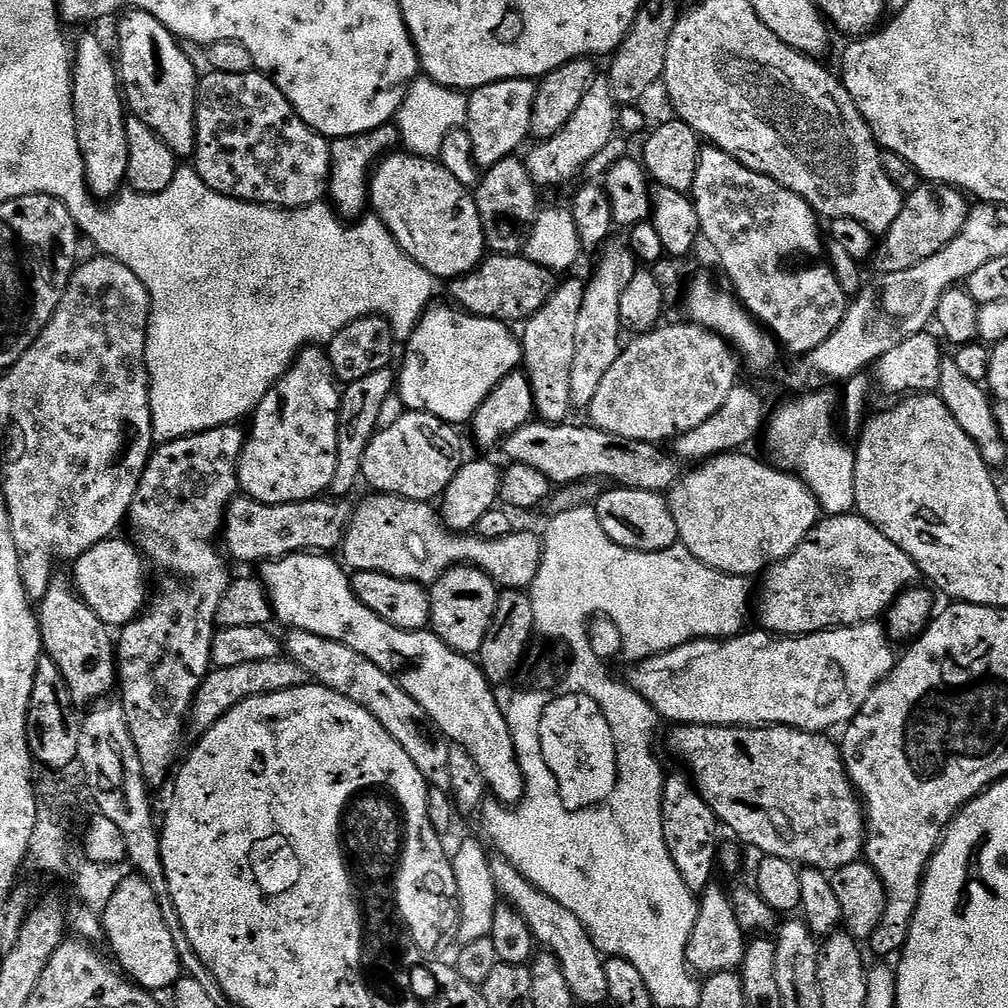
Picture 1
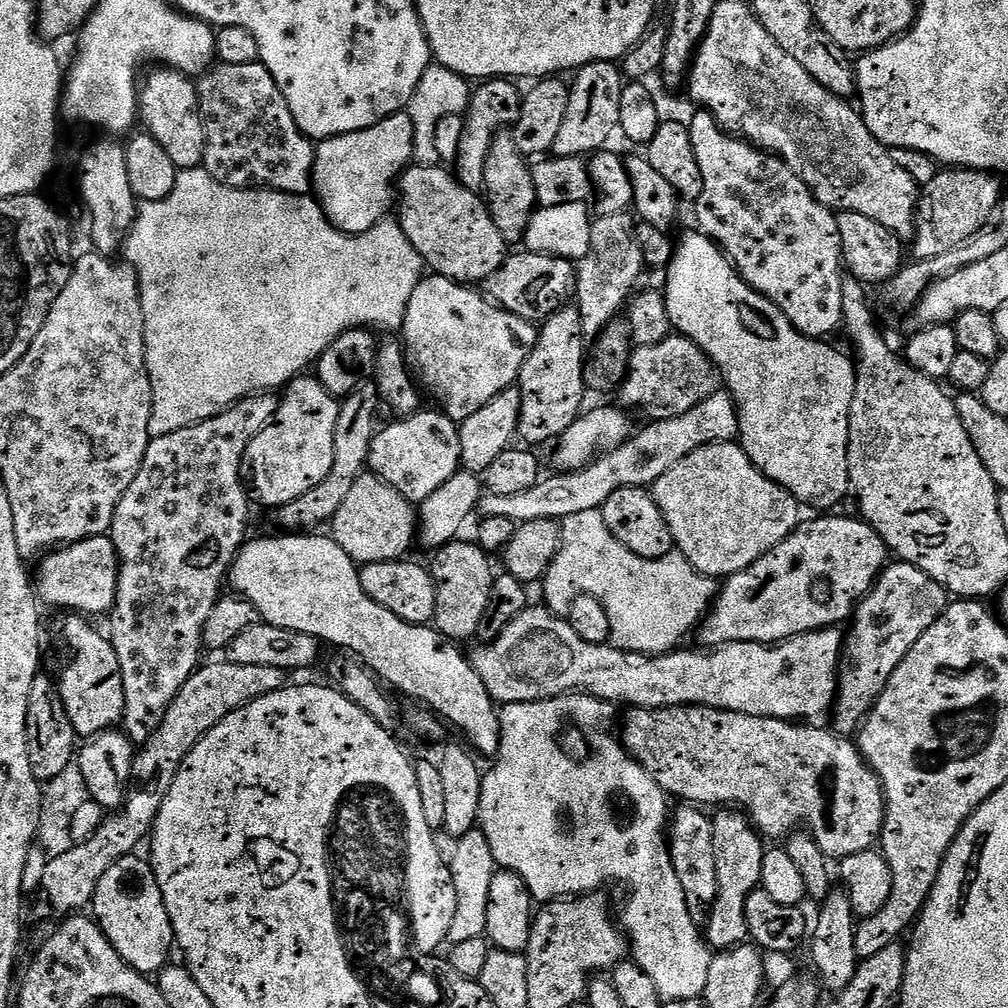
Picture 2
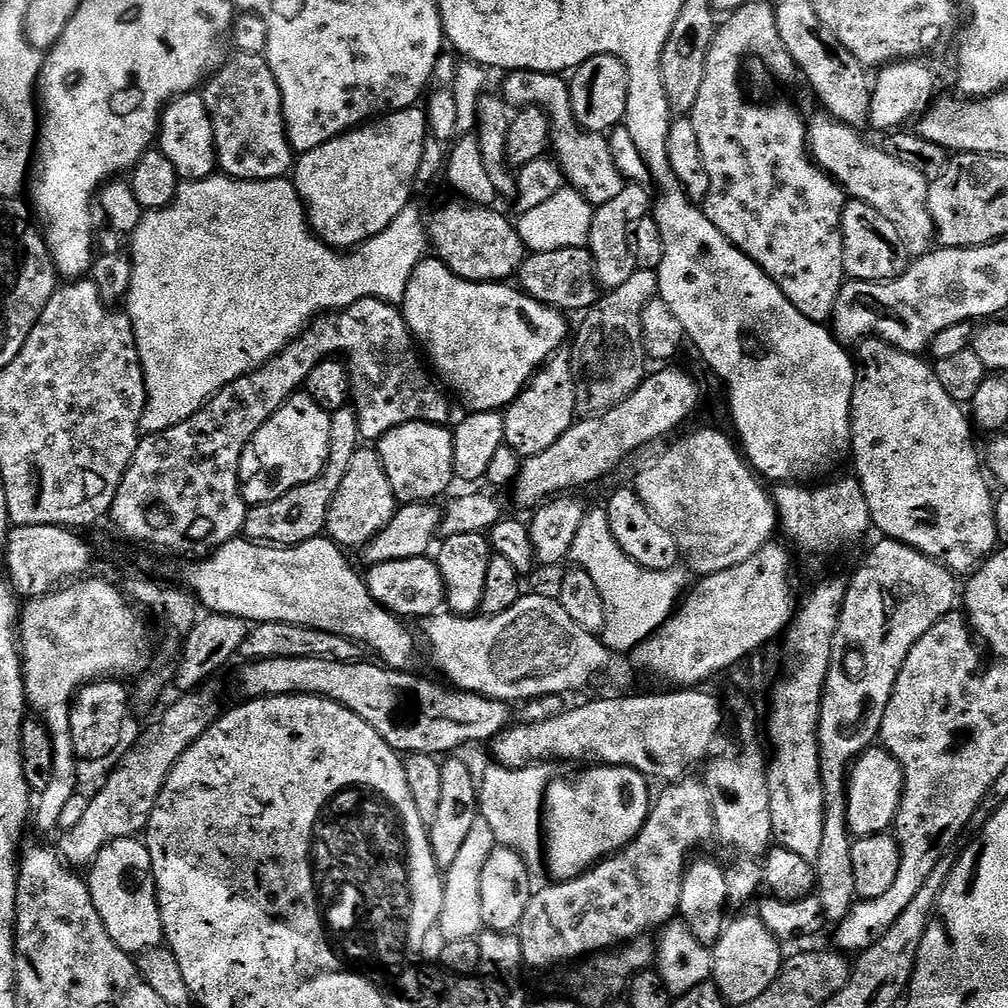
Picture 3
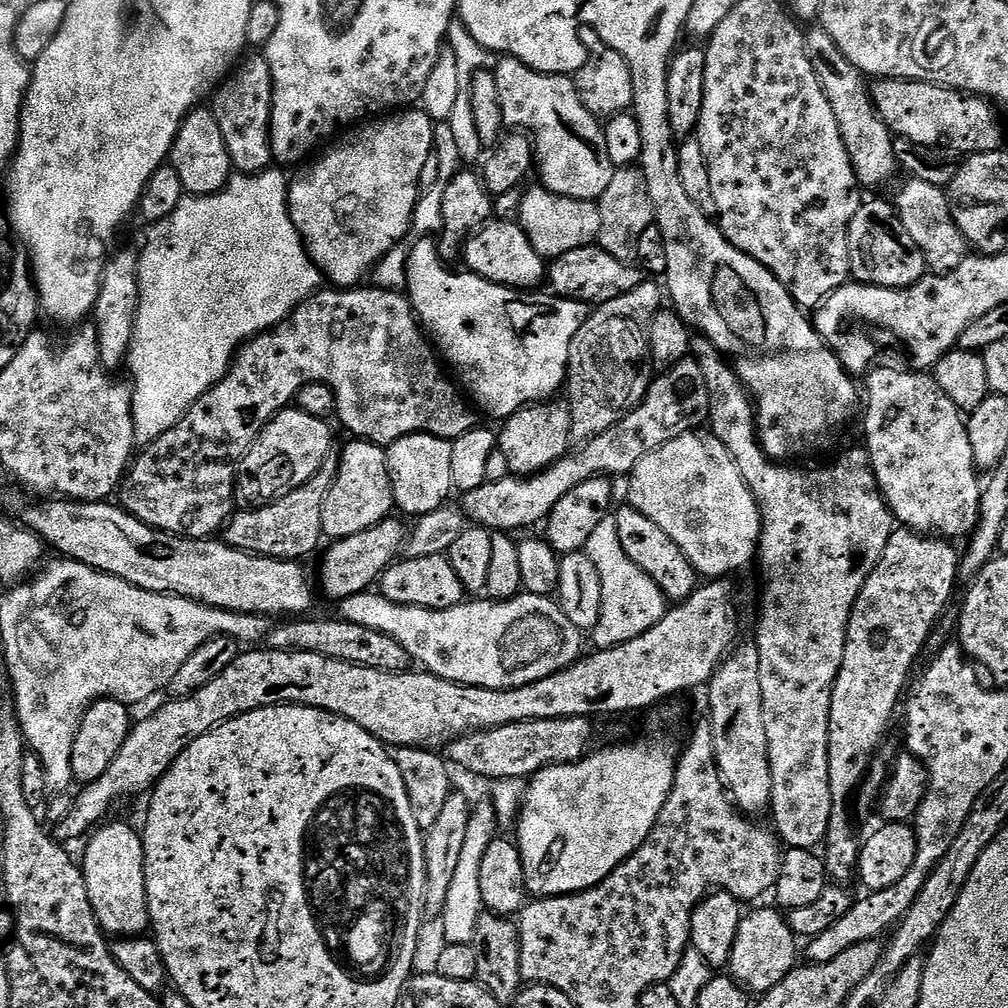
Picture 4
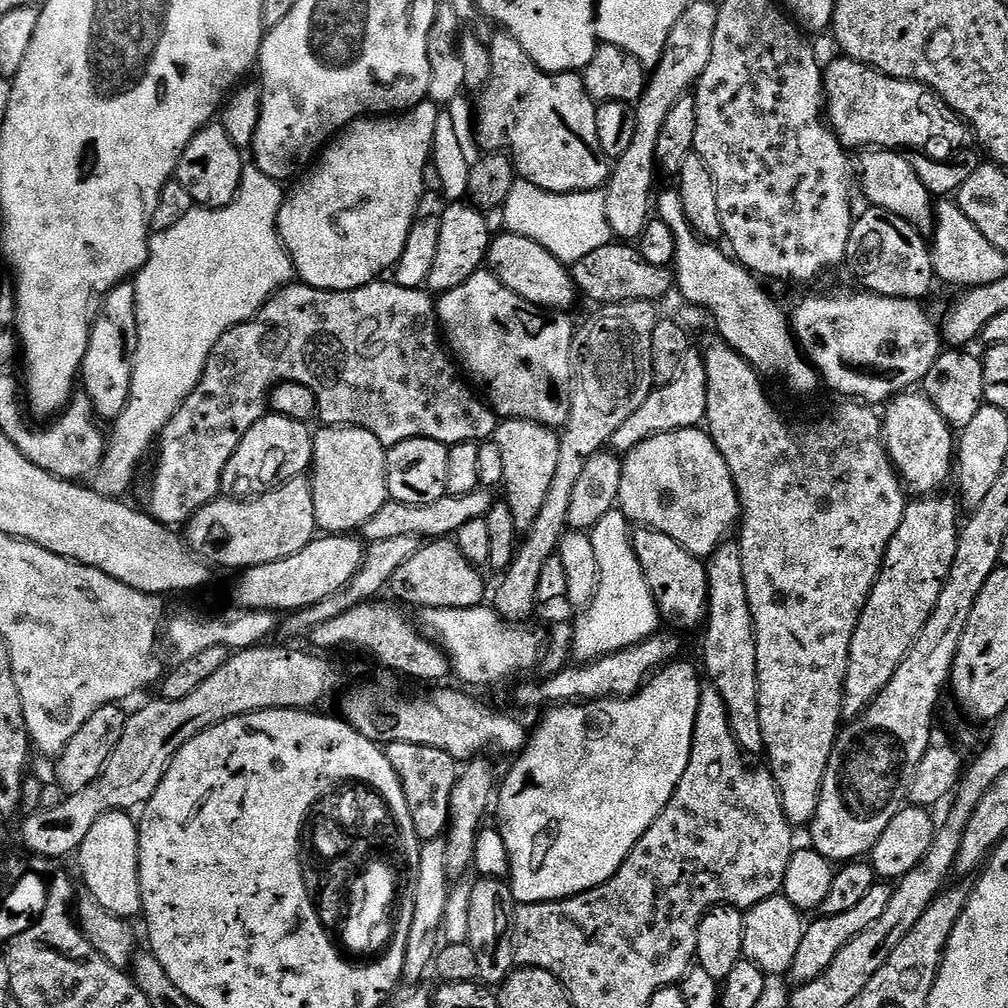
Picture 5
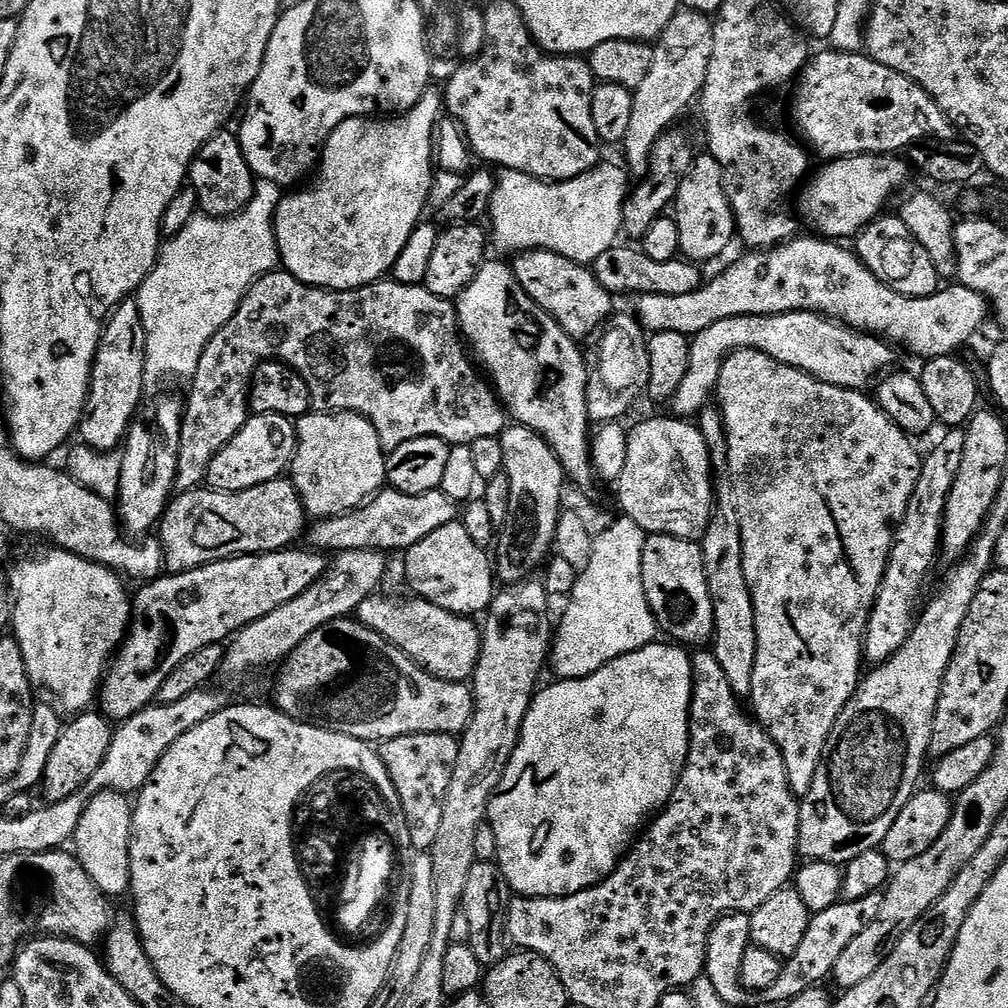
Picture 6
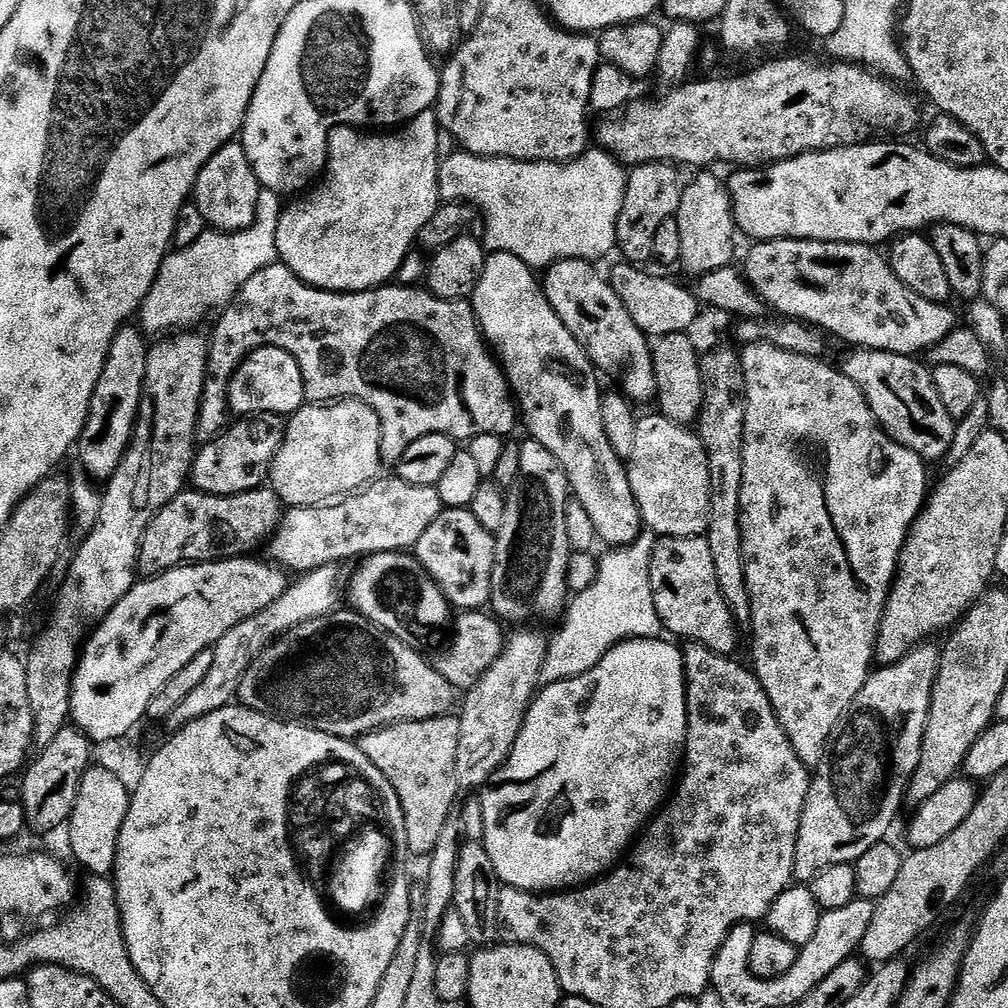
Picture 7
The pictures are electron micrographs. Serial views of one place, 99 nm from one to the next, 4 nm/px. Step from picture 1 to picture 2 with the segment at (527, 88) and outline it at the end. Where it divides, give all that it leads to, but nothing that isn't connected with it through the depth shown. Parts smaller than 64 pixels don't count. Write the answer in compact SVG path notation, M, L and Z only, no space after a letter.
M492 78L473 91L468 111L463 115L462 142L458 142L458 154L454 161L454 175L466 190L479 193L483 189L486 154L490 154L490 142L494 142L498 133L515 124L518 118L522 92L512 84L515 83L508 78Z

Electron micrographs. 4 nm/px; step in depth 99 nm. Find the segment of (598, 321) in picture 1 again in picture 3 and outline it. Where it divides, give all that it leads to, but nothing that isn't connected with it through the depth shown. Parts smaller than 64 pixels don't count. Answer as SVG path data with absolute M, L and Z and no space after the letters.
M625 183L622 194L618 194L614 202L606 202L593 211L590 238L586 247L596 264L596 278L601 289L611 290L622 286L626 278L638 271L634 234L638 234L638 226L649 219L650 209L654 204L653 197L648 197L648 190L642 184Z

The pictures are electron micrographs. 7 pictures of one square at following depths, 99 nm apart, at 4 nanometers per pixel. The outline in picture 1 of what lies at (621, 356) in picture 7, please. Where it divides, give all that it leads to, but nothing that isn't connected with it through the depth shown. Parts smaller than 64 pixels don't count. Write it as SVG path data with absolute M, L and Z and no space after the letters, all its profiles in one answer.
M404 150L385 155L370 173L368 198L371 211L390 230L402 251L414 258L414 262L418 262L418 266L422 266L437 281L451 282L458 276L474 271L485 260L484 227L473 193L435 159L413 156Z

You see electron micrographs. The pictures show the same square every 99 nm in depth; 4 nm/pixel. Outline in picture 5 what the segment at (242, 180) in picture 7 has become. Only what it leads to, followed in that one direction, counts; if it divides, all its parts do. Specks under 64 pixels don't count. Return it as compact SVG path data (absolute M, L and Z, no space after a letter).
M213 122L206 125L198 135L186 146L182 158L176 167L176 179L192 199L193 205L202 208L225 208L240 193L242 174L246 167L241 149L230 142L230 134L226 134L223 124Z

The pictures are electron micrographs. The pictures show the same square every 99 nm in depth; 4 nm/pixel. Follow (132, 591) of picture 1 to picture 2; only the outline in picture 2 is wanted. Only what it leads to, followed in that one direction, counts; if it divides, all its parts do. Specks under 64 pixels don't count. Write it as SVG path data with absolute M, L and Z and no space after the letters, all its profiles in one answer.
M111 535L91 536L77 544L63 545L47 553L39 564L40 569L34 572L34 587L41 605L68 608L64 610L89 618L111 613L116 604L120 573L120 559Z

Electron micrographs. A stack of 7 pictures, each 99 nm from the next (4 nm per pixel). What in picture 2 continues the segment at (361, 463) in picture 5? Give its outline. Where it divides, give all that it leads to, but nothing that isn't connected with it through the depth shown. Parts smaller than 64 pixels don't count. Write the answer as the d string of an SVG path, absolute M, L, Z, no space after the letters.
M365 474L354 482L350 495L343 500L342 506L338 506L338 514L330 521L330 535L357 565L399 560L409 555L412 544L414 548L418 536L418 512L413 501L398 494L394 486L378 476Z

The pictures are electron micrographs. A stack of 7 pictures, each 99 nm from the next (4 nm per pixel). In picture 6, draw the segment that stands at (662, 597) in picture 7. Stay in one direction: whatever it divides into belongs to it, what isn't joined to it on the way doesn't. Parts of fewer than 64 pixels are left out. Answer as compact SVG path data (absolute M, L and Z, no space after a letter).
M655 534L649 535L644 542L644 549L642 549L642 558L640 559L640 565L642 566L642 586L644 587L644 593L646 594L646 602L650 606L652 611L652 617L657 622L659 631L664 632L665 637L671 638L675 643L681 646L689 646L688 644L700 644L696 646L704 646L711 641L716 627L714 626L714 606L710 602L710 590L708 589L708 583L706 582L706 570L704 569L704 554L701 545L694 540L683 540L677 536L657 536Z

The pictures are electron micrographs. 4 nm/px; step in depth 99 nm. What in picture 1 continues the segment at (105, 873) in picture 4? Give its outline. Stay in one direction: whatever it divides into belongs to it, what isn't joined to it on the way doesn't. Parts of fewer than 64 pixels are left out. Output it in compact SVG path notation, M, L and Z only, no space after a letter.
M125 875L124 880L110 897L102 913L102 936L116 955L119 971L133 984L153 993L171 989L180 979L182 969L174 938L166 930L166 918L162 918L162 906L142 877Z

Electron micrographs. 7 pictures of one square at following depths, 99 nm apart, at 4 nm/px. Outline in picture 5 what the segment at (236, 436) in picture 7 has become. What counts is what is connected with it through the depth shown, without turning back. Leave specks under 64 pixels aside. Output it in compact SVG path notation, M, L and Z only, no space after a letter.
M266 414L238 442L238 450L222 470L220 490L228 498L255 498L288 480L303 477L312 467L312 437L309 425L302 420Z

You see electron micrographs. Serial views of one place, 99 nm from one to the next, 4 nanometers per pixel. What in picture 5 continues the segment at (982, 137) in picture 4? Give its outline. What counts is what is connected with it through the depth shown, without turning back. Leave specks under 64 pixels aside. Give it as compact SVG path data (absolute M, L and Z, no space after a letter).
M839 58L832 65L823 69L824 73L824 99L826 101L826 119L828 121L829 128L840 140L840 145L845 150L853 150L852 148L860 148L859 150L928 150L931 149L931 144L944 143L944 144L956 144L957 149L964 150L973 143L974 133L949 104L945 104L931 88L926 87L925 84L919 84L916 80L899 80L893 76L887 76L882 74L876 68L871 68L869 64L859 64L856 60L849 60L847 58Z

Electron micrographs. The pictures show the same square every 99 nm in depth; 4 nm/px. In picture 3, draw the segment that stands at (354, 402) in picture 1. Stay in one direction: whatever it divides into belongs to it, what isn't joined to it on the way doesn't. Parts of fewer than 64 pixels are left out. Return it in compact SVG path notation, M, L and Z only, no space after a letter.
M345 406L331 413L330 455L324 472L316 480L298 486L288 492L282 499L275 501L276 508L276 540L280 546L291 546L312 540L315 536L324 536L328 527L328 515L332 500L338 494L338 486L342 486L342 478L346 478L346 470L350 470L350 460L362 447L360 419L356 416L355 407Z

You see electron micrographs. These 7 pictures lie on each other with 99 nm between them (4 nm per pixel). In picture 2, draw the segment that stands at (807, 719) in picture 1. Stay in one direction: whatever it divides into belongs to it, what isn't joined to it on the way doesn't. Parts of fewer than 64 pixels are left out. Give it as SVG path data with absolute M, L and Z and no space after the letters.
M529 606L524 609L498 638L481 643L481 648L476 648L470 652L470 659L476 667L476 673L482 678L486 690L491 694L493 701L501 705L521 704L522 702L534 702L535 700L549 700L555 696L566 696L577 690L589 695L596 696L600 700L606 700L609 704L617 706L627 706L628 708L669 708L670 706L686 706L687 704L701 704L707 708L717 708L718 710L730 710L738 714L750 714L751 716L761 716L762 718L778 718L779 720L799 721L800 716L820 716L831 709L836 699L836 685L838 683L838 673L840 661L842 659L842 636L836 628L821 628L819 632L807 632L801 636L795 636L789 640L782 640L779 644L755 644L754 642L734 642L733 644L723 644L721 648L711 650L699 650L700 652L680 652L673 650L663 656L647 656L637 652L623 652L613 648L611 643L595 644L586 642L586 638L578 638L574 634L574 626L568 623L563 615L552 611L551 607L535 608Z

